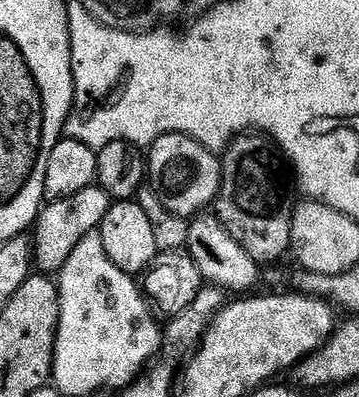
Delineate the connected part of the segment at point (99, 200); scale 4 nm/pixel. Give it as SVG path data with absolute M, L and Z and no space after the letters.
M91 187L84 191L76 191L76 195L65 197L59 201L43 204L42 212L32 226L33 252L36 254L36 265L43 274L57 274L68 263L68 255L76 248L76 243L84 239L84 235L95 232L101 226L104 215L108 215L112 199L101 187Z

